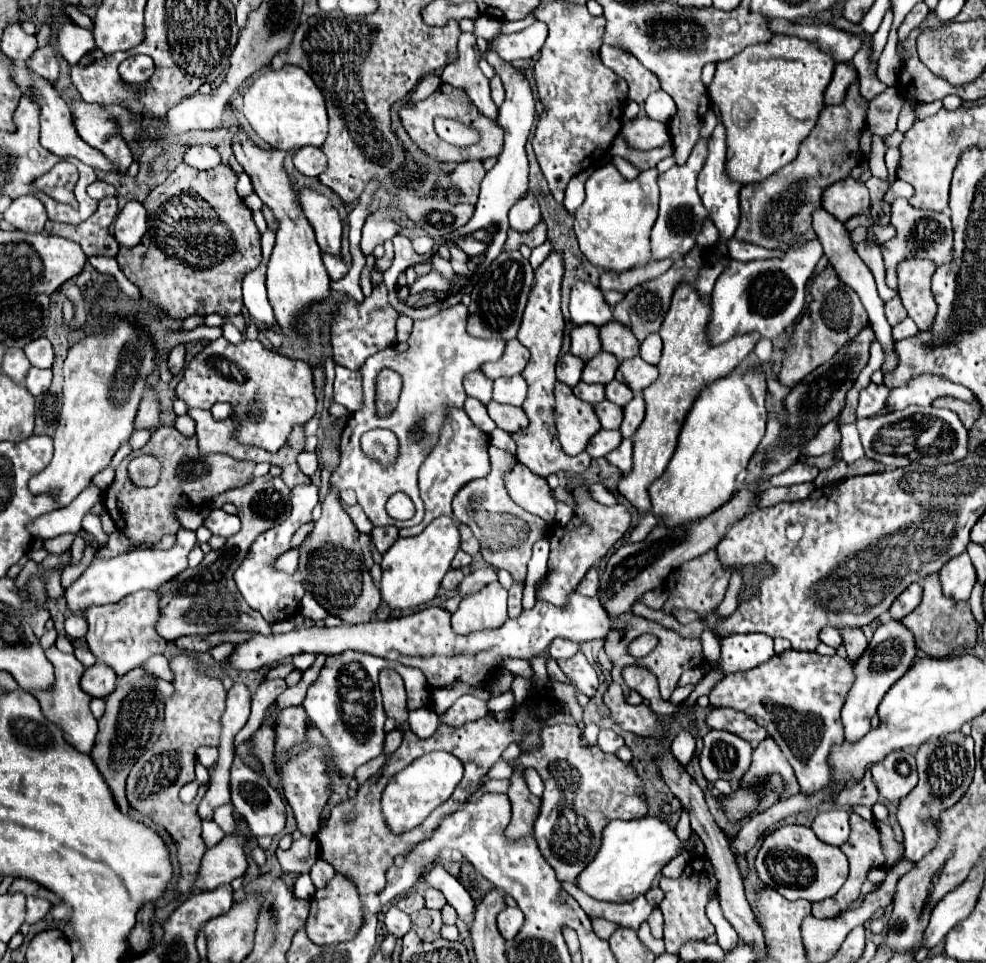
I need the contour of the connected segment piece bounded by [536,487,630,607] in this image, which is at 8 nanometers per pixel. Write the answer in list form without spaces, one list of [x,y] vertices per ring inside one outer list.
[[[576,487],[574,497],[578,501],[578,509],[572,517],[572,521],[566,527],[554,525],[548,531],[550,537],[550,559],[548,559],[548,573],[544,581],[540,583],[536,597],[550,601],[554,605],[566,605],[568,593],[576,589],[576,585],[582,581],[586,571],[600,561],[600,555],[606,555],[610,547],[630,529],[630,513],[626,507],[620,505],[600,505],[590,499],[588,487]]]

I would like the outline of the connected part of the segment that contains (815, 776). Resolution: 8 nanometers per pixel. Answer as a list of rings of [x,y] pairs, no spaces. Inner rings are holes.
[[[790,649],[750,671],[726,675],[712,689],[710,705],[738,709],[750,717],[760,715],[768,735],[778,743],[794,767],[802,791],[812,793],[830,783],[830,751],[832,745],[844,743],[840,709],[852,681],[854,673],[848,659]]]

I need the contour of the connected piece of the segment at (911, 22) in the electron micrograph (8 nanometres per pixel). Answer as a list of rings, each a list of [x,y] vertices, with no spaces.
[[[918,3],[918,5],[916,5],[916,7],[906,15],[904,23],[900,25],[900,29],[898,29],[898,41],[902,43],[902,41],[910,35],[910,31],[912,31],[912,29],[920,27],[920,25],[922,25],[922,21],[928,17],[928,13],[930,13],[930,9],[928,9],[924,3]]]

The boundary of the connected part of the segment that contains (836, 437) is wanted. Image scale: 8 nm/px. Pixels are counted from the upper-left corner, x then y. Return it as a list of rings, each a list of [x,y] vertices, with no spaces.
[[[832,421],[824,429],[820,429],[820,433],[808,443],[808,449],[802,451],[800,455],[822,455],[836,449],[838,445],[840,445],[840,429]]]

